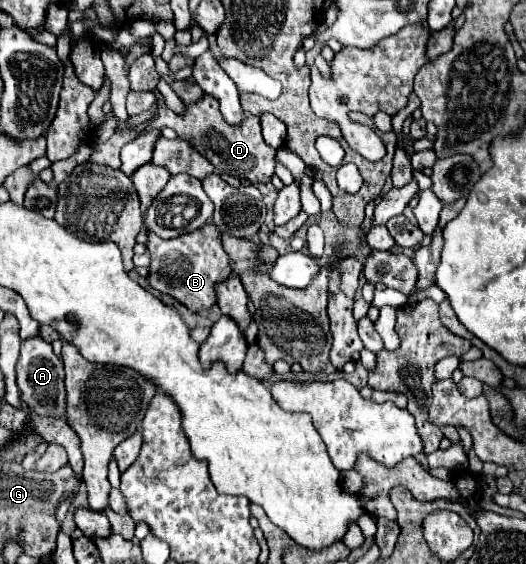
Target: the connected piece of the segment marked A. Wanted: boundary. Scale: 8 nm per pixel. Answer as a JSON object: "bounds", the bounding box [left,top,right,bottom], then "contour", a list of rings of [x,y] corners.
{"bounds":[16,338,66,416],"contour":[[[30,338],[22,342],[20,358],[16,364],[16,382],[22,392],[24,402],[28,404],[30,412],[38,416],[62,416],[66,408],[66,390],[64,390],[64,366],[58,356],[52,352],[52,344],[44,342],[42,338]]]}

